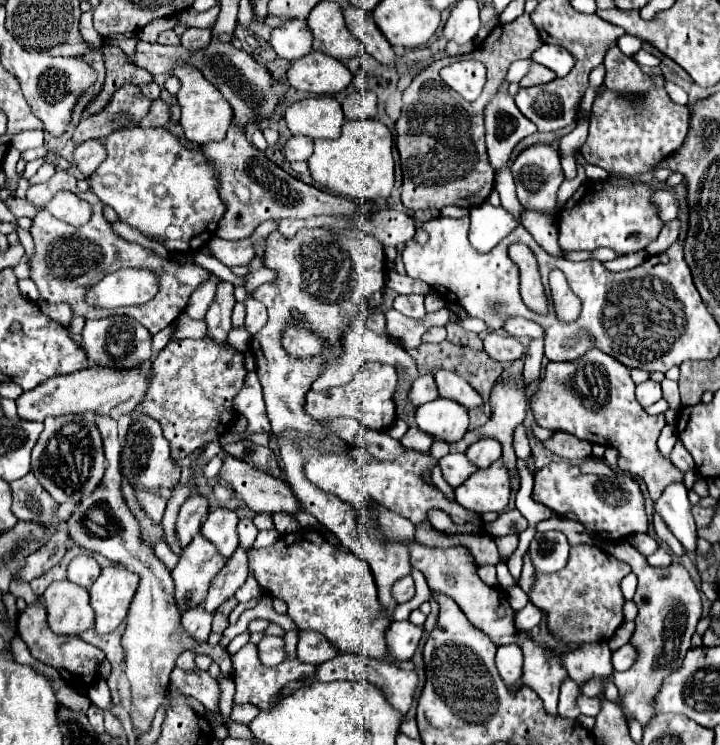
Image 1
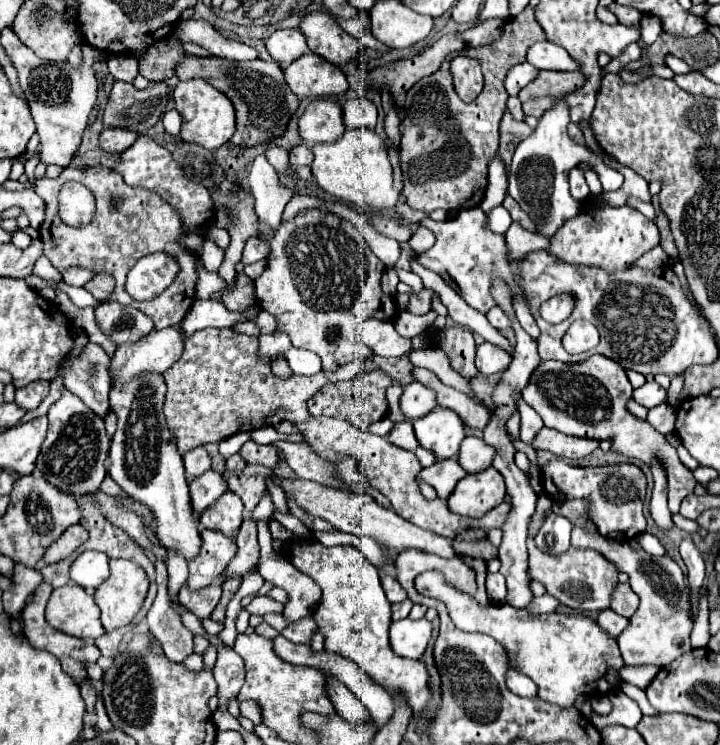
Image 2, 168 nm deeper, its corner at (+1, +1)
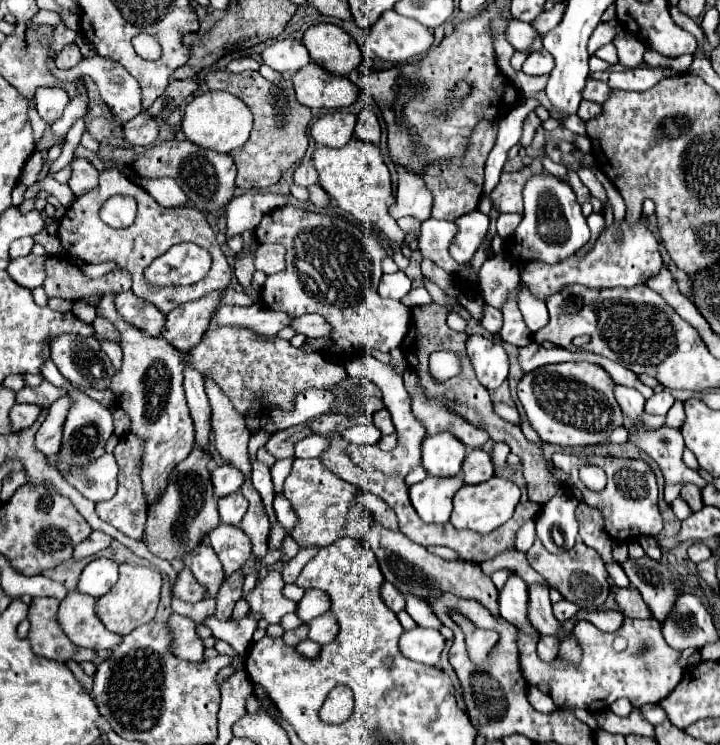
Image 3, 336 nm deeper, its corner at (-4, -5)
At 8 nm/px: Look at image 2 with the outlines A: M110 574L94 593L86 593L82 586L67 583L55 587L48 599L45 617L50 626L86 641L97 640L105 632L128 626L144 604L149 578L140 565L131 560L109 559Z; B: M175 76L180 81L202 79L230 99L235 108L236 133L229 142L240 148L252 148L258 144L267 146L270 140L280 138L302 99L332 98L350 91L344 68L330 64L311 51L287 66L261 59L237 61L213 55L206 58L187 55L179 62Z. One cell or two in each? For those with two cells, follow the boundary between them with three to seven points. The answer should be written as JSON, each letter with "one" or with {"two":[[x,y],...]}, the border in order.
{"A":{"two":[[92,593],[98,608],[101,625],[105,631]]},"B":{"two":[[284,66],[283,73],[287,85],[301,99]]}}

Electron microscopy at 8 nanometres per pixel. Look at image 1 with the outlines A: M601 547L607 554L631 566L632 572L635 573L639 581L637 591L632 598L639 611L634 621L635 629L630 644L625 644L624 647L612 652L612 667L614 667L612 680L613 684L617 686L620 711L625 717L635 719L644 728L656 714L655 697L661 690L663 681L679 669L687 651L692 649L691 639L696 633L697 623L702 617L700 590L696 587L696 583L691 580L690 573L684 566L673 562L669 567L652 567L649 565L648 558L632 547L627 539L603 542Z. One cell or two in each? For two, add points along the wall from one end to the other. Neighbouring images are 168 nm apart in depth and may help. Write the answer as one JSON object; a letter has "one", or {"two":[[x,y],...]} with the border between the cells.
{"A":{"two":[[630,644],[637,651],[635,662],[626,670],[614,672]]}}

